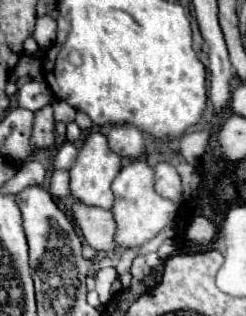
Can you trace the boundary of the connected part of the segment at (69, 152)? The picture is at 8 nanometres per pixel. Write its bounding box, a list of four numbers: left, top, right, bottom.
[53,142,77,170]

